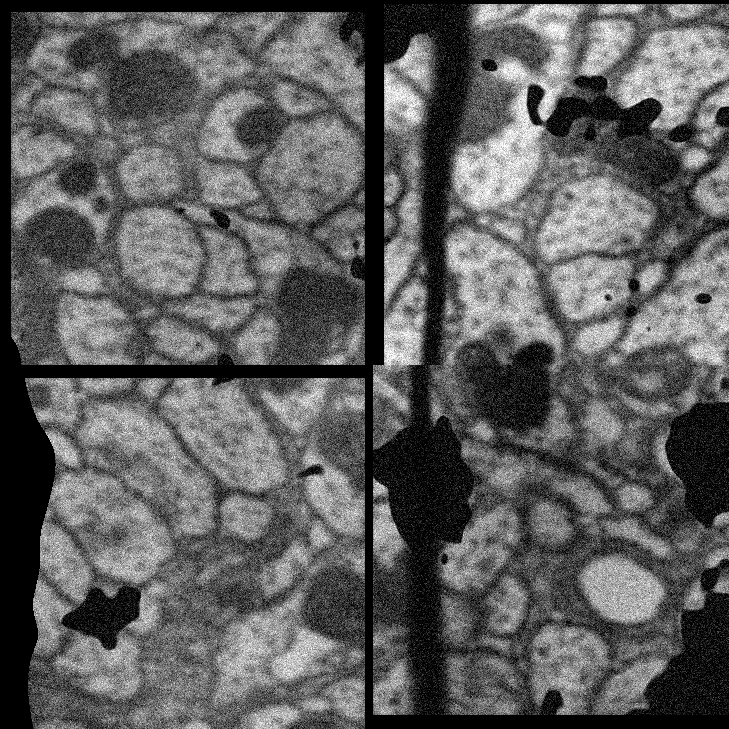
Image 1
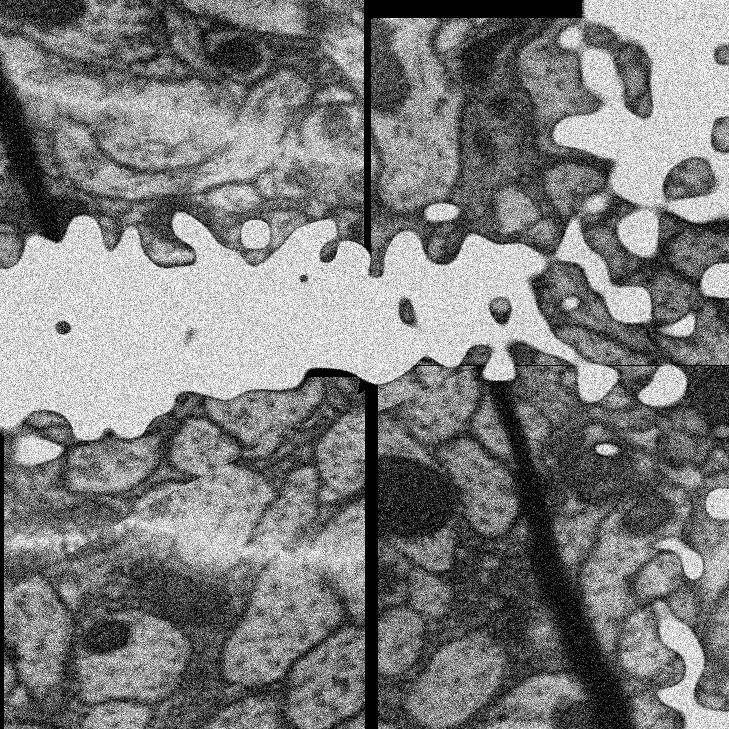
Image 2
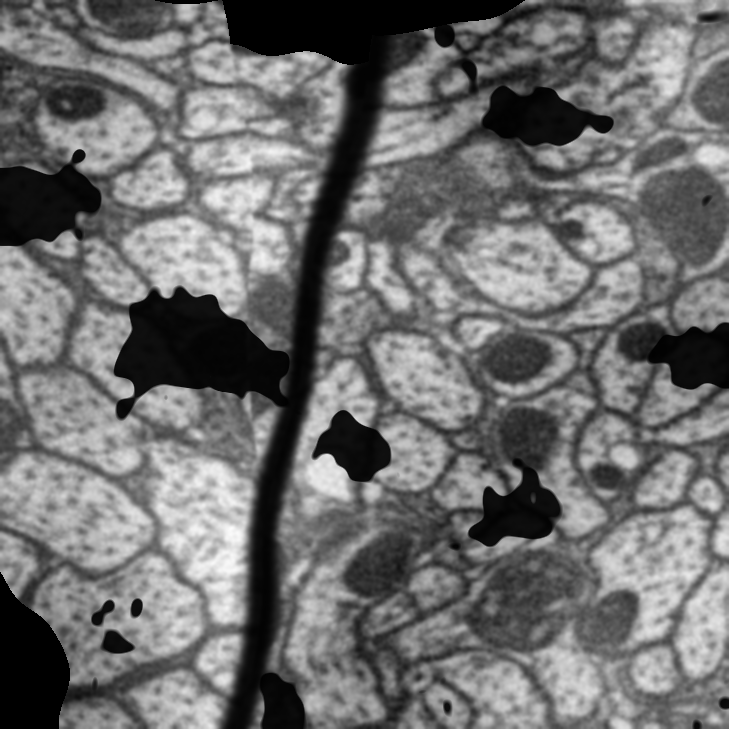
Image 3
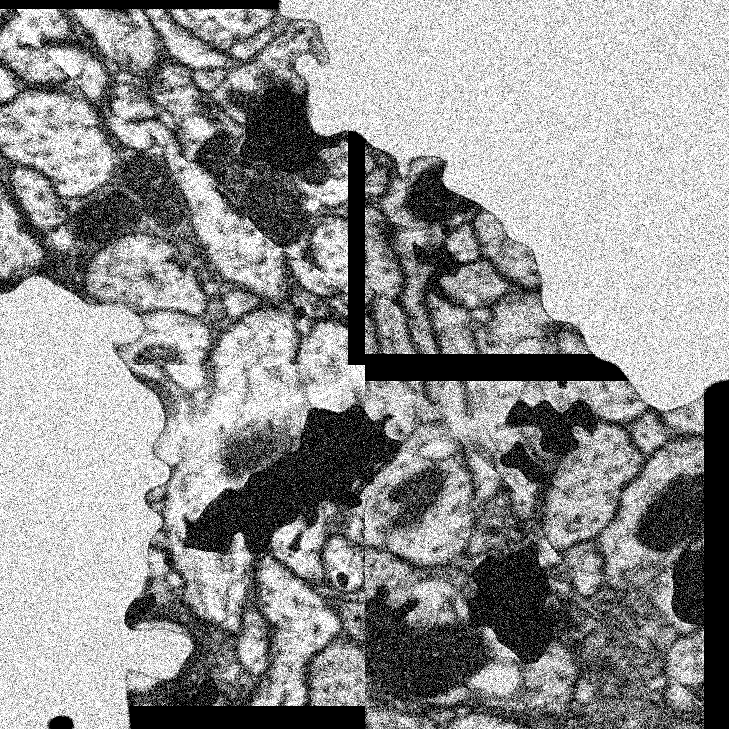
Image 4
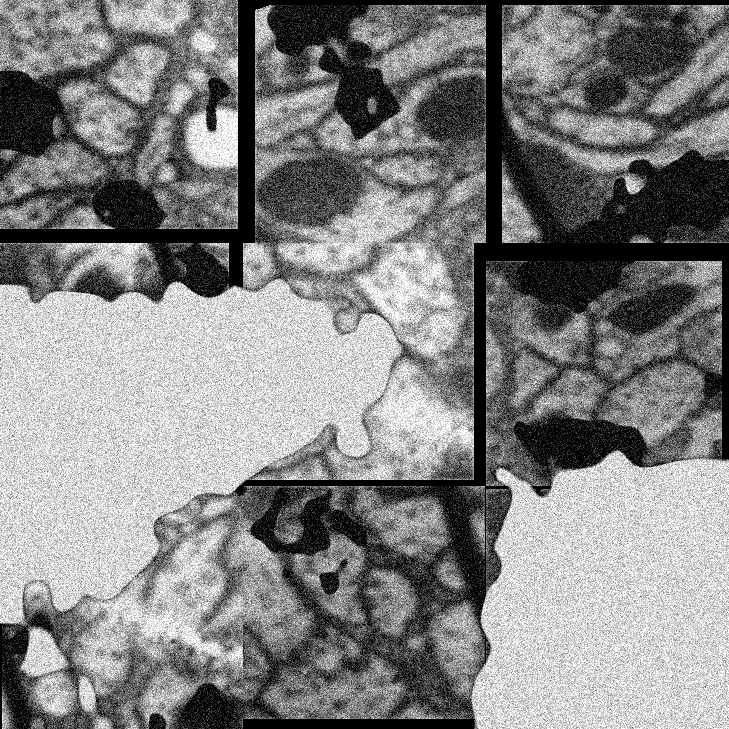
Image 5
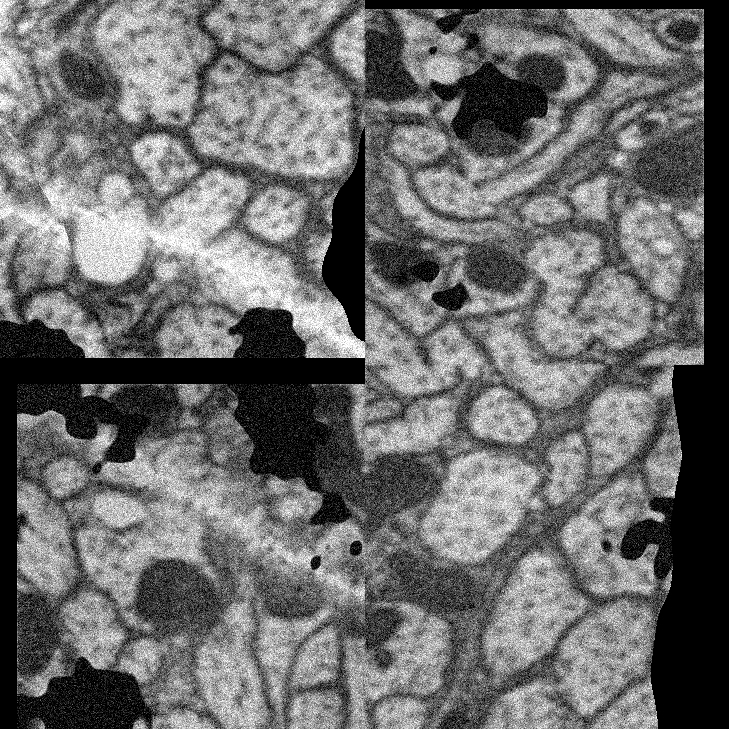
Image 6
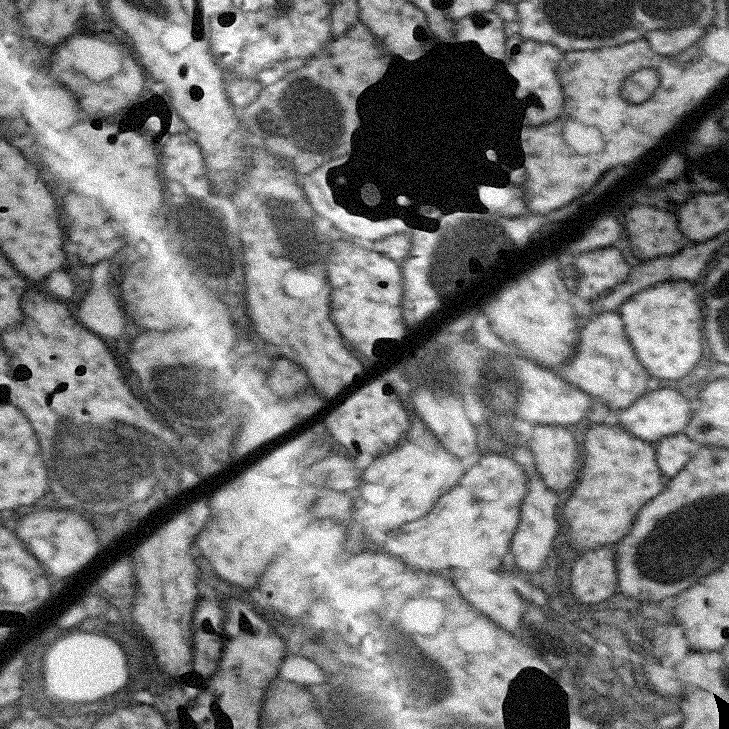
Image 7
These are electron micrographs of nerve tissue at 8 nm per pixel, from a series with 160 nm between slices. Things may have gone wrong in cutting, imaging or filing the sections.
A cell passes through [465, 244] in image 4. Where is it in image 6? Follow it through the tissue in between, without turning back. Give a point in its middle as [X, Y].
[545, 209]

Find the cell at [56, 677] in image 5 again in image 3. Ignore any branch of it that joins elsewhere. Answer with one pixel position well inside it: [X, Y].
[654, 671]

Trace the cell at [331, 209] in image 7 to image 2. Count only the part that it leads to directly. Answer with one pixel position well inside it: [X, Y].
[327, 126]

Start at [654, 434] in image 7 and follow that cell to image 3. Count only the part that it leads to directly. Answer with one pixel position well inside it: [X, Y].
[662, 486]

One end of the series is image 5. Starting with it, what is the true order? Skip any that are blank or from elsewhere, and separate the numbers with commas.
5, 6, 2, 3, 1, 4, 7

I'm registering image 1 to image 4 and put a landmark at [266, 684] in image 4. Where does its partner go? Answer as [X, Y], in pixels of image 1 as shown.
[498, 632]

